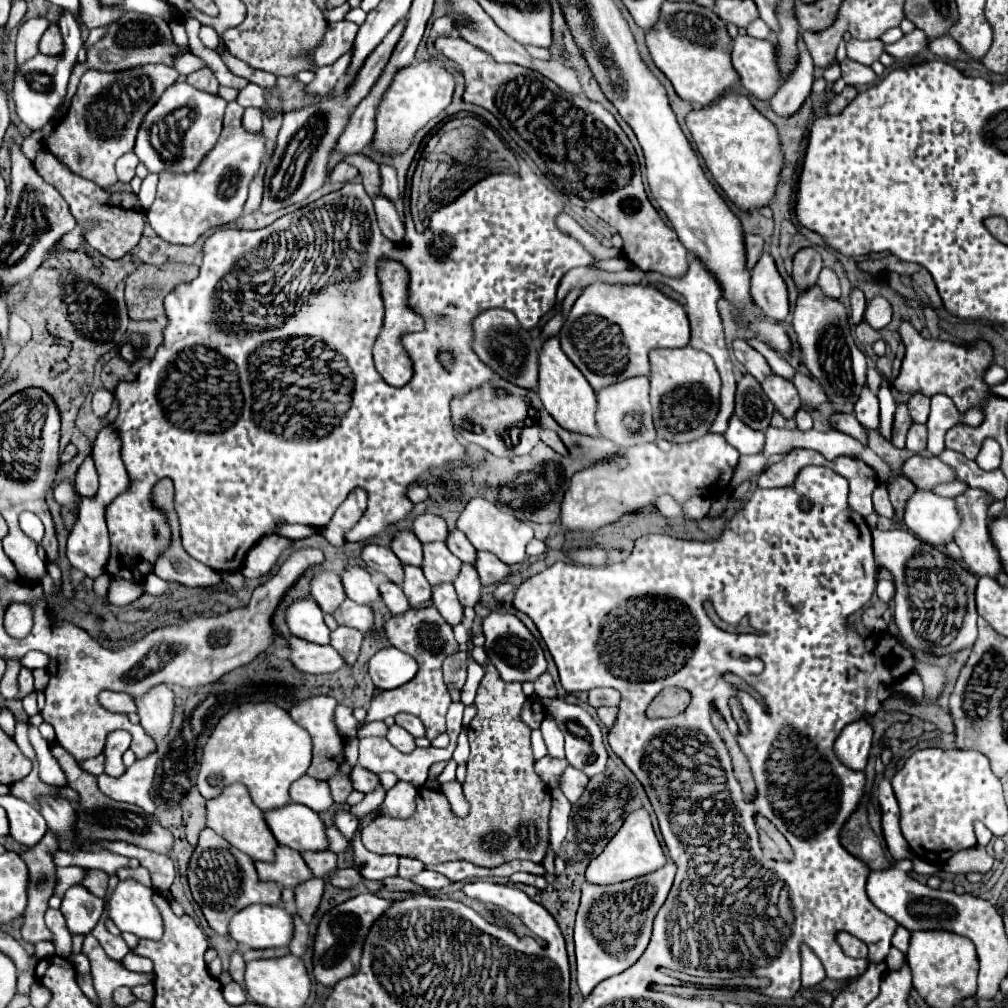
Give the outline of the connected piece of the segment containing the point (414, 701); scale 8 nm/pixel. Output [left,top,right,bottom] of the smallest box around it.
[358,606,458,740]

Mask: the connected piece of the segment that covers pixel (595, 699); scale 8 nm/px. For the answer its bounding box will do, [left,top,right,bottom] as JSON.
[588,688,620,708]

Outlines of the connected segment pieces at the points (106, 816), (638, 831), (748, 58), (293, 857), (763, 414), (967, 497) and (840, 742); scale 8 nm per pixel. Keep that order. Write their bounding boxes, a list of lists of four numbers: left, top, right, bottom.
[[52,744,174,856],[586,808,666,884],[732,34,780,100],[256,846,312,890],[736,374,774,430],[956,488,1002,578],[834,718,874,770]]

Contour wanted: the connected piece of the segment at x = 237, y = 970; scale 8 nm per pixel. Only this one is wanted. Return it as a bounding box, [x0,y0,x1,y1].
[230,952,246,986]

